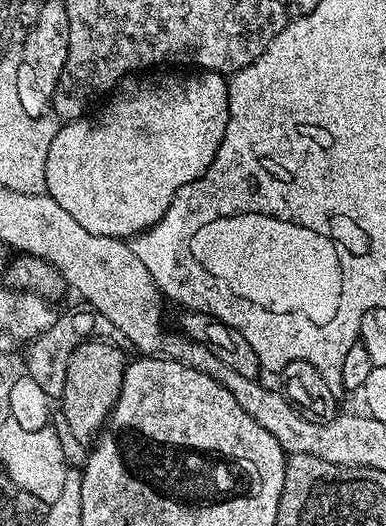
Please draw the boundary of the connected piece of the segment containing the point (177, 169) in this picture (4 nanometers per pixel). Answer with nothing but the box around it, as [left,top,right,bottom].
[45,69,229,240]

